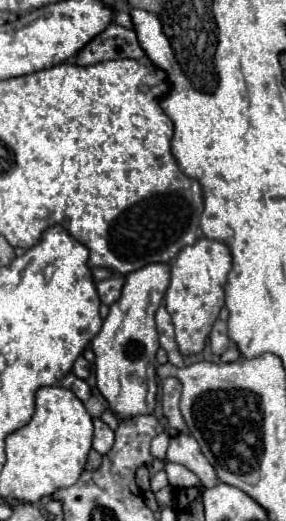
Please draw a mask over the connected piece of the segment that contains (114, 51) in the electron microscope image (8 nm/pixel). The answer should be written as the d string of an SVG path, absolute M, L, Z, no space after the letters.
M110 23L76 55L78 65L94 65L98 61L112 59L136 59L136 61L144 59L144 51L138 45L136 33L116 23Z

